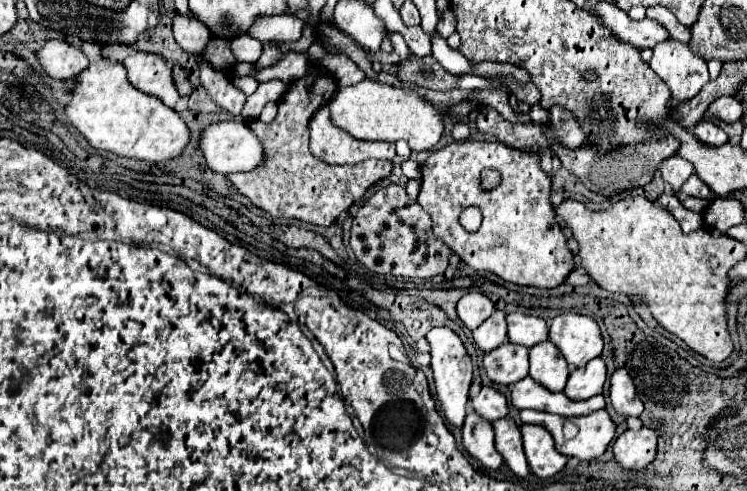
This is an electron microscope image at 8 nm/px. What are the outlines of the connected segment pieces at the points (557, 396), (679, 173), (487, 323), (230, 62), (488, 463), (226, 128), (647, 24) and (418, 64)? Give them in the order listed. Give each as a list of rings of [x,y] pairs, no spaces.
[[[525,377],[511,387],[511,403],[519,411],[535,409],[535,411],[557,413],[563,417],[581,417],[605,407],[603,395],[585,401],[571,401],[565,393],[551,393],[543,385],[535,383],[531,377]]]
[[[673,155],[659,165],[659,171],[663,181],[673,189],[673,193],[679,193],[681,183],[685,183],[685,179],[689,179],[689,175],[693,173],[693,165],[679,155]]]
[[[495,311],[489,319],[485,319],[475,331],[473,339],[479,349],[485,353],[499,347],[507,341],[507,327],[505,327],[505,311]]]
[[[213,37],[209,41],[209,45],[205,47],[205,51],[199,55],[199,59],[207,59],[209,63],[217,65],[217,69],[233,69],[235,65],[235,57],[231,53],[229,41],[221,39],[221,37]]]
[[[469,409],[463,425],[463,447],[465,451],[477,459],[485,469],[495,471],[503,465],[503,457],[497,453],[493,445],[493,429],[491,423],[479,417],[475,411]]]
[[[221,121],[207,125],[199,137],[199,149],[207,161],[207,167],[221,175],[235,171],[251,171],[263,159],[263,147],[259,139],[247,129],[243,121]]]
[[[599,1],[595,5],[595,17],[601,21],[603,27],[615,35],[615,39],[623,43],[631,43],[633,47],[641,49],[653,49],[659,41],[669,39],[669,33],[665,27],[661,27],[657,21],[643,19],[643,21],[633,21],[625,11],[621,11],[617,5]]]
[[[391,33],[390,40],[394,52],[400,58],[399,63],[397,63],[397,77],[401,77],[401,81],[417,83],[419,87],[427,87],[427,89],[441,89],[441,91],[455,89],[457,77],[449,75],[433,59],[433,55],[427,55],[427,57],[412,55],[412,51],[399,33]]]

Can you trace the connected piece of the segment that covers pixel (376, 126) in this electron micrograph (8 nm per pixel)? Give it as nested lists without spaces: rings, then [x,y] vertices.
[[[365,79],[353,87],[337,87],[333,99],[327,103],[331,121],[363,141],[399,141],[405,139],[411,149],[433,149],[443,133],[443,115],[425,99],[417,97],[403,87],[383,85],[373,79]]]

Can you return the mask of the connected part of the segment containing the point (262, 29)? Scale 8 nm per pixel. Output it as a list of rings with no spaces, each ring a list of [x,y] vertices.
[[[263,15],[261,19],[253,21],[253,27],[249,27],[247,35],[253,39],[265,41],[299,41],[303,35],[303,21],[295,15]]]

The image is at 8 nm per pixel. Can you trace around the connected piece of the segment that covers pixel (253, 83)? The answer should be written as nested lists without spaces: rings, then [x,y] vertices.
[[[233,77],[233,83],[241,89],[241,91],[245,91],[245,95],[253,95],[255,91],[257,91],[257,85],[259,85],[259,81],[255,79],[255,77]]]

